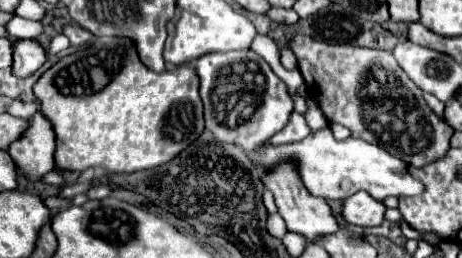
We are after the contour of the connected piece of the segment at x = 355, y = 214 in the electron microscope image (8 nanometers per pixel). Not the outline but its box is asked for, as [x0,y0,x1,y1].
[343,192,385,226]

